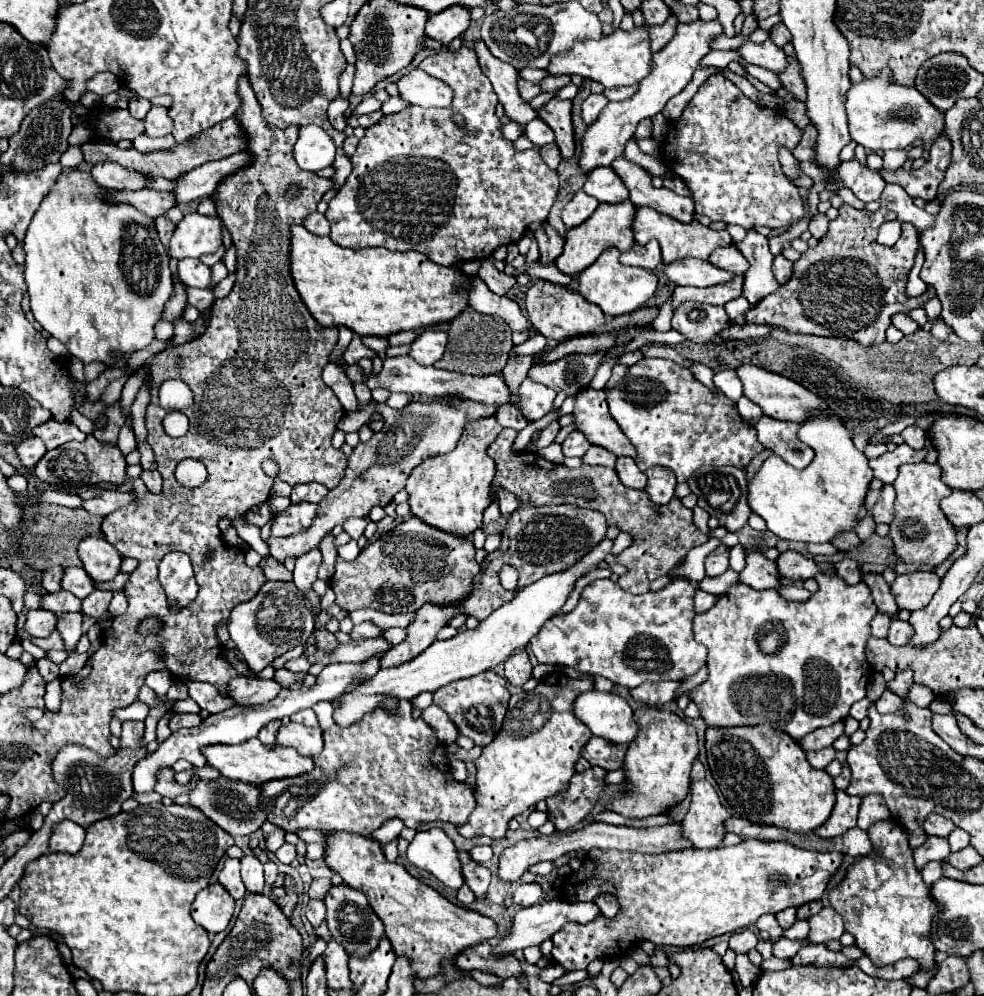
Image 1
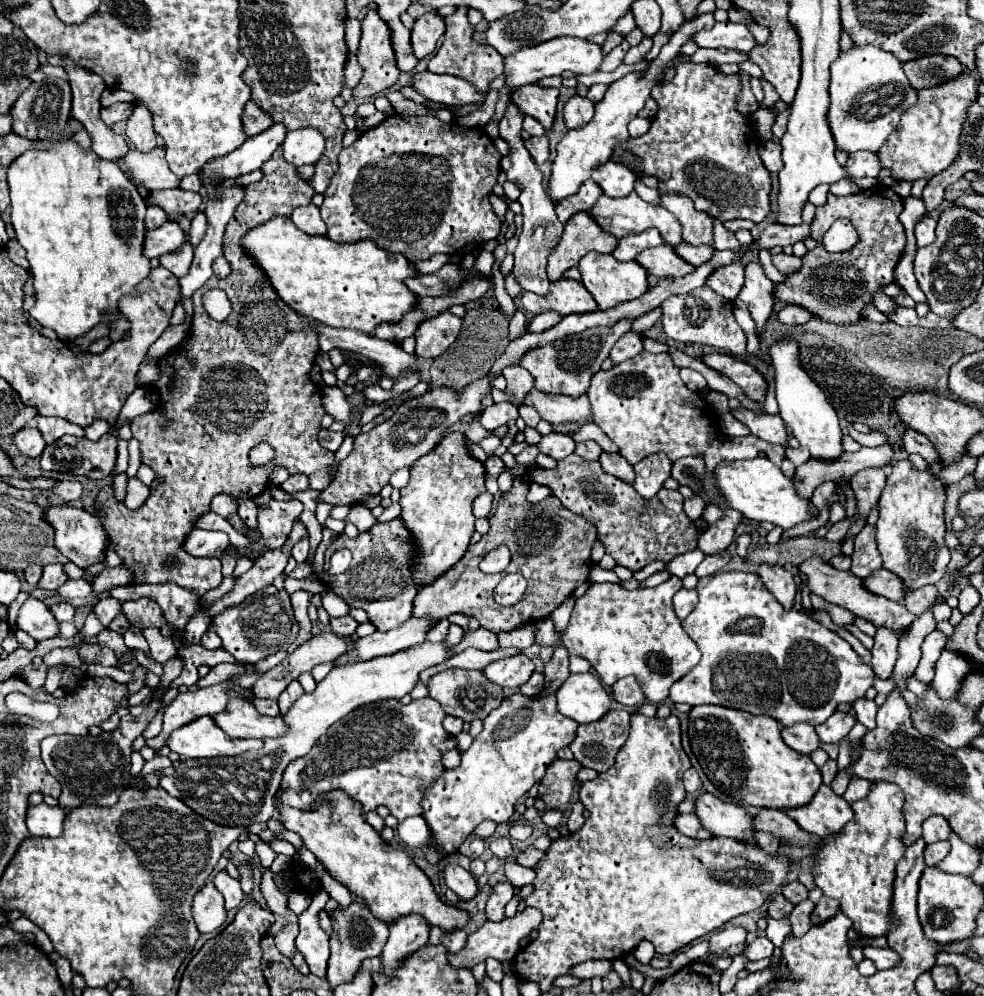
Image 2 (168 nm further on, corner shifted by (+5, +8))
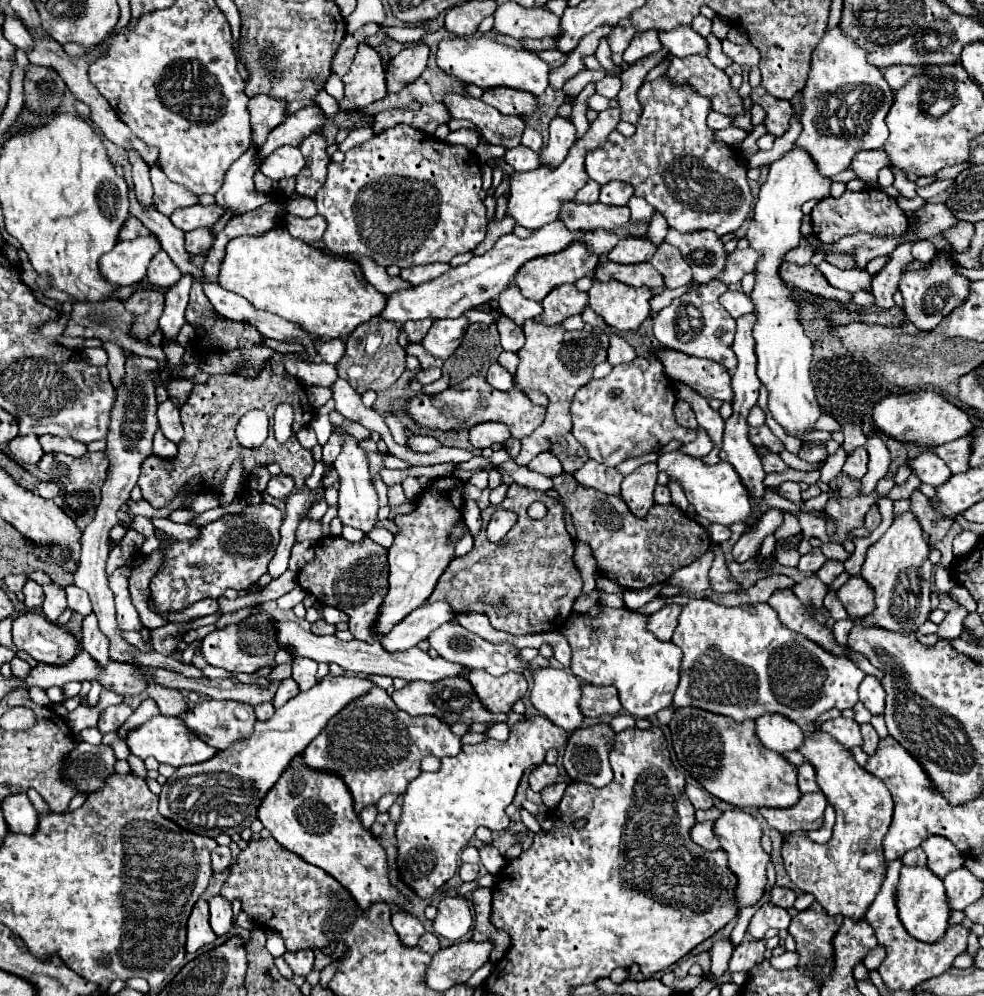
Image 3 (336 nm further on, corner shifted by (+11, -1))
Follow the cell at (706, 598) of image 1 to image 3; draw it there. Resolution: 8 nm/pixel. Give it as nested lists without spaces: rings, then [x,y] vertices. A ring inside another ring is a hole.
[[[667,604],[659,612],[647,616],[647,630],[661,642],[671,640],[673,630],[677,628],[677,618],[679,618],[681,606],[677,604]]]

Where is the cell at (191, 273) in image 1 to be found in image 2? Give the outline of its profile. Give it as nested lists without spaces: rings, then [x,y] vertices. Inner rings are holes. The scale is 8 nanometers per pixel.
[[[185,243],[185,247],[181,247],[181,251],[175,251],[175,253],[161,257],[161,265],[165,269],[169,269],[175,277],[187,275],[191,261],[193,261],[193,247],[189,243]]]

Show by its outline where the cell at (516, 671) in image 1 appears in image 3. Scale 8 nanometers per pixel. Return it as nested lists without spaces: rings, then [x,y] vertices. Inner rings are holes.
[[[471,670],[467,674],[467,680],[471,682],[479,702],[493,714],[499,712],[509,712],[511,706],[523,698],[523,694],[527,692],[527,680],[525,676],[515,676],[515,674],[507,674],[507,676],[499,676],[493,678],[487,672],[479,672],[479,670]]]

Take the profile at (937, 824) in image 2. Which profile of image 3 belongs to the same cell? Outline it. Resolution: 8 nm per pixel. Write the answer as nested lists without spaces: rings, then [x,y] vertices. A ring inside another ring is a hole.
[[[929,836],[921,848],[927,854],[927,868],[937,876],[943,878],[949,872],[963,866],[965,856],[951,844],[951,840],[943,840],[943,836]]]

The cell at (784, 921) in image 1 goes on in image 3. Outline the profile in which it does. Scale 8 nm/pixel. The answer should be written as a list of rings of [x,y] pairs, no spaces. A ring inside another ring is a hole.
[[[767,902],[767,904],[763,904],[763,906],[755,912],[755,916],[751,918],[747,932],[749,932],[755,940],[761,940],[763,934],[765,934],[769,928],[787,930],[789,922],[791,922],[791,918],[789,918],[787,910],[771,904],[771,902]]]

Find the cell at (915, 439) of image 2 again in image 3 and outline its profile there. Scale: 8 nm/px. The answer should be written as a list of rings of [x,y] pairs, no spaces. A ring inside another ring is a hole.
[[[925,452],[923,456],[917,456],[911,462],[911,466],[919,476],[919,480],[931,486],[945,484],[951,476],[951,470],[947,468],[947,464],[943,464],[943,460],[939,460],[939,456],[935,456],[933,452]]]

